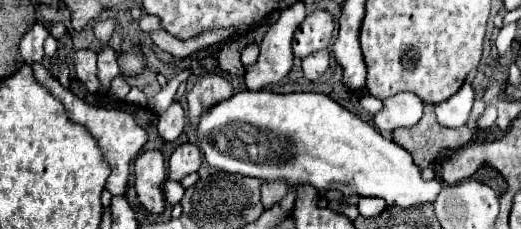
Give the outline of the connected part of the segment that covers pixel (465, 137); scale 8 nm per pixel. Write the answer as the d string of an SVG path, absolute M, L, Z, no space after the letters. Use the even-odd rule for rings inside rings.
M425 104L423 118L411 128L393 132L393 140L403 146L419 168L427 168L443 150L455 150L471 142L471 128L445 128L437 122L433 104Z

